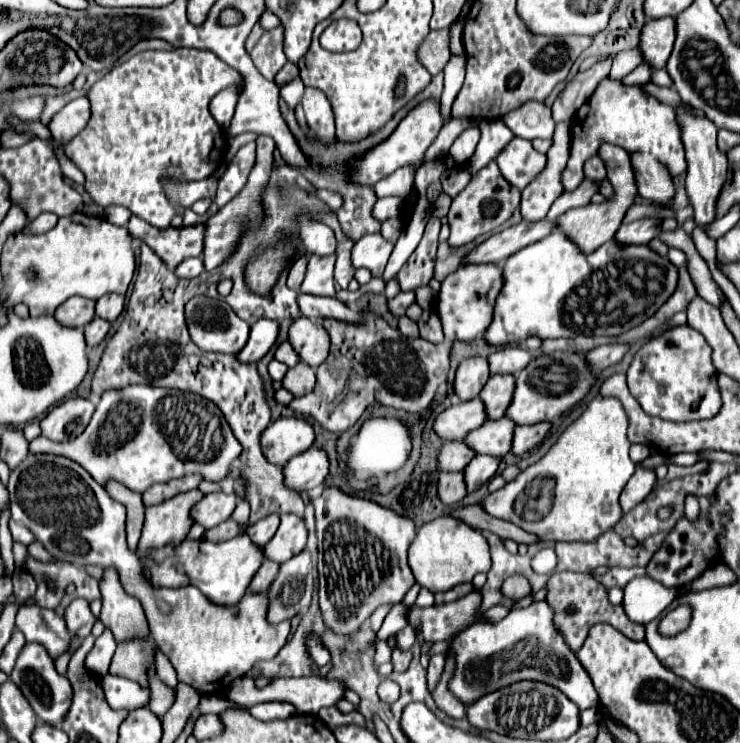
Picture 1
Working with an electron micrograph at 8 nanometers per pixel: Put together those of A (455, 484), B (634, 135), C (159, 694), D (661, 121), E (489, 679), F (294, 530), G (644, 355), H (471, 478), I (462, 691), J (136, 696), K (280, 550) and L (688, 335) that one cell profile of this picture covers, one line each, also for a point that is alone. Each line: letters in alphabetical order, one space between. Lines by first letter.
A
B D
C
E I
F K
G L
H
J

